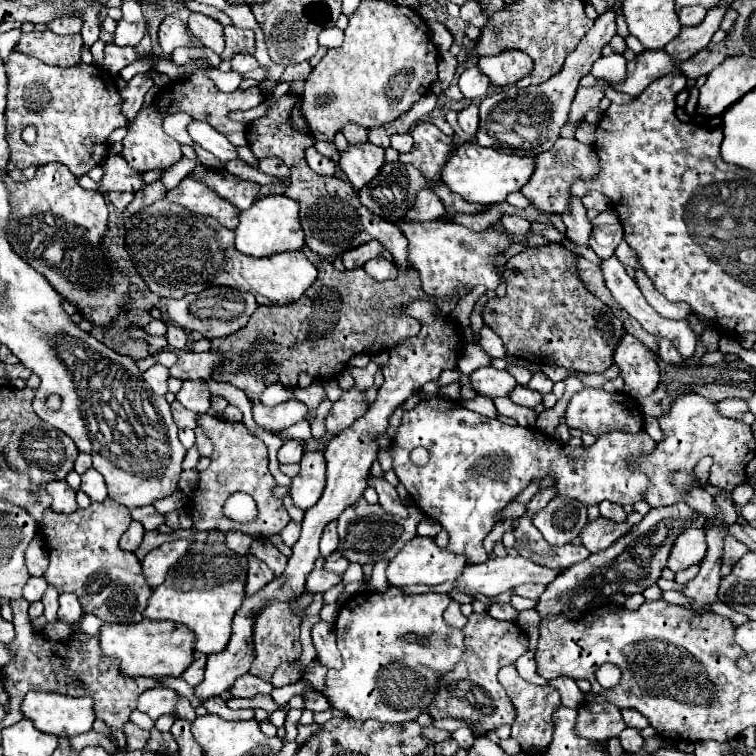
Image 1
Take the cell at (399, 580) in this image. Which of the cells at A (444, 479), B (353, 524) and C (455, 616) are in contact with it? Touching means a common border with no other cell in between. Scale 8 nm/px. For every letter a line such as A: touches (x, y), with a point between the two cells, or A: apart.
A: touches (459, 553)
B: touches (402, 546)
C: apart

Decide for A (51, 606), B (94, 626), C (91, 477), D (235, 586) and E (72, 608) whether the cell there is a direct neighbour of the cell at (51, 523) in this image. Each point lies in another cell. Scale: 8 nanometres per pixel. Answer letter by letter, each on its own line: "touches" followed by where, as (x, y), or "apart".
A: touches (54, 587)
B: touches (95, 615)
C: touches (99, 501)
D: touches (146, 604)
E: touches (76, 597)

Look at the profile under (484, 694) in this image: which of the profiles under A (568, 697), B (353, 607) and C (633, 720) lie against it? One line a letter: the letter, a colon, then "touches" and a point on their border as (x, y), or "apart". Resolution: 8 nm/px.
A: apart
B: touches (448, 671)
C: apart

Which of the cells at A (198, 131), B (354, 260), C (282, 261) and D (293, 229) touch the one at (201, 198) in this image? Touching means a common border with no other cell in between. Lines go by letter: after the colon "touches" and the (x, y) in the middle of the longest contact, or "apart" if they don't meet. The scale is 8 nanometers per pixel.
A: apart
B: apart
C: touches (199, 213)
D: touches (238, 219)

